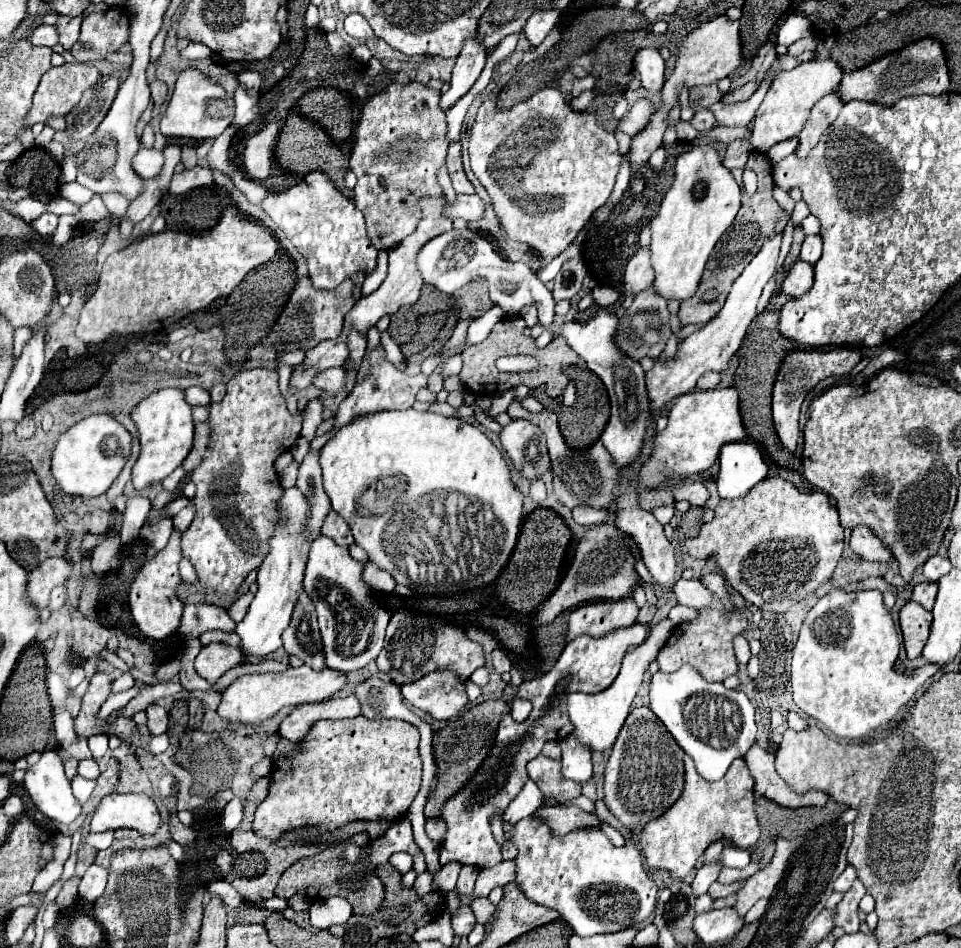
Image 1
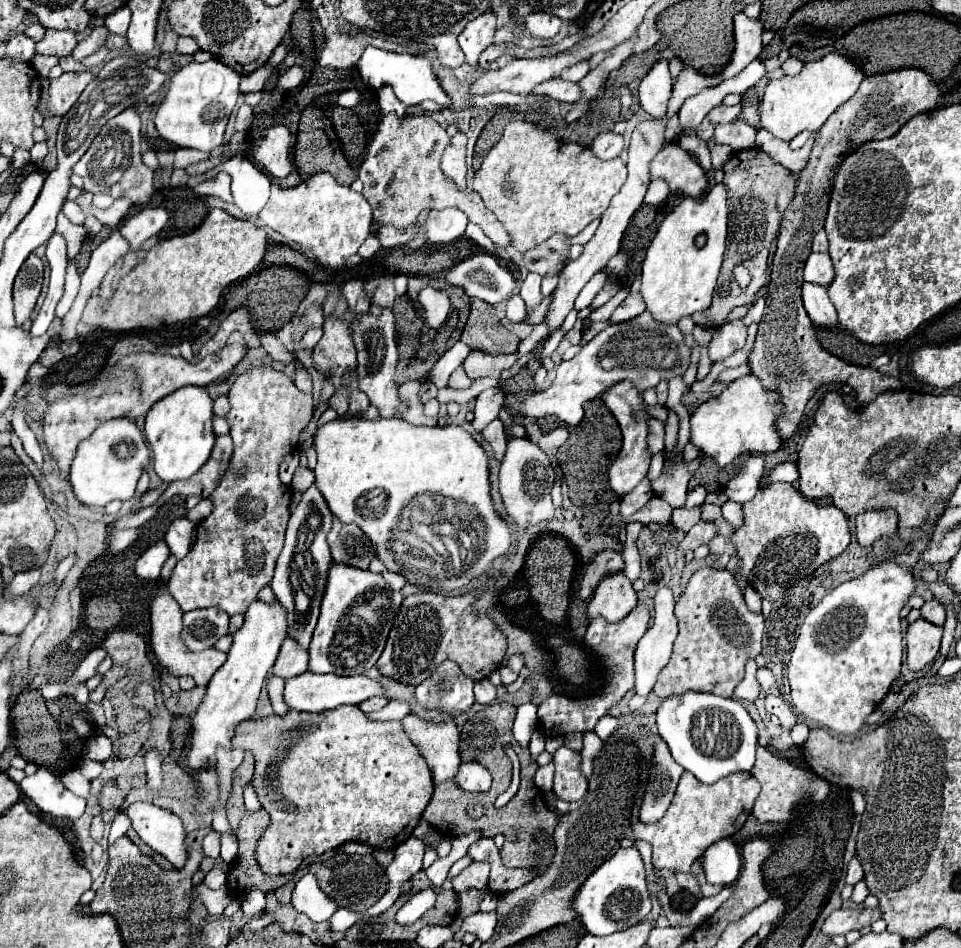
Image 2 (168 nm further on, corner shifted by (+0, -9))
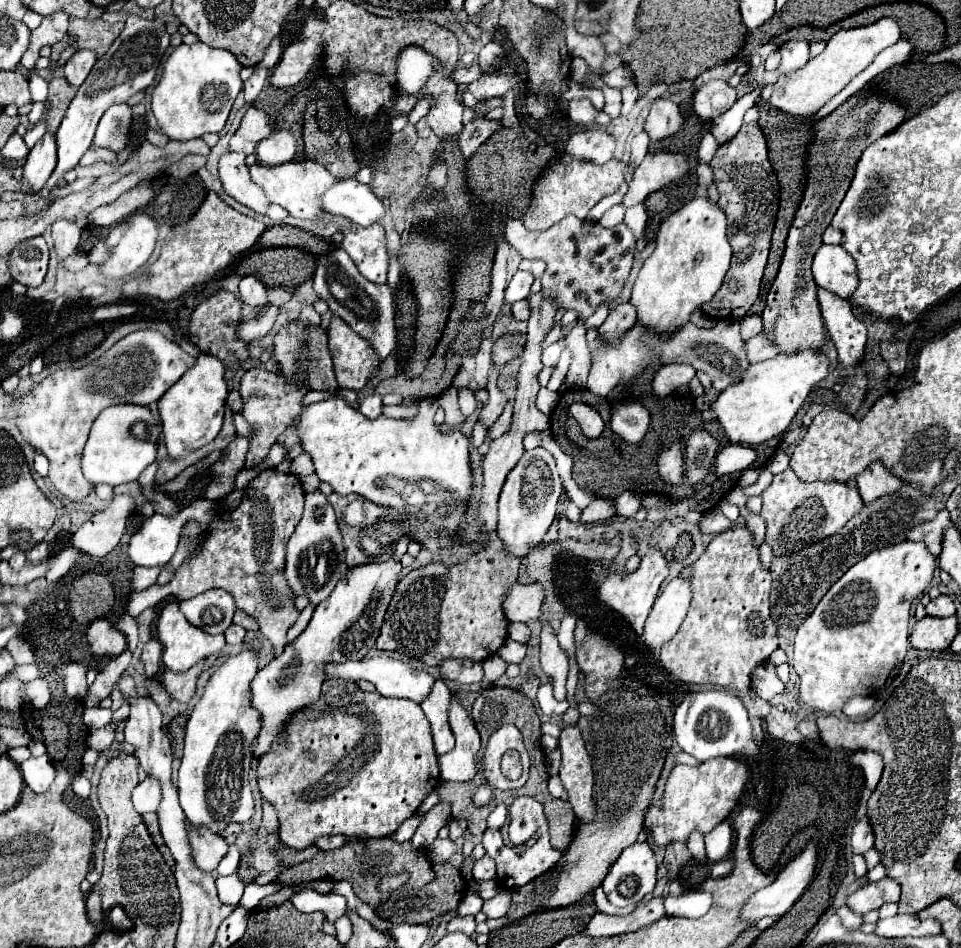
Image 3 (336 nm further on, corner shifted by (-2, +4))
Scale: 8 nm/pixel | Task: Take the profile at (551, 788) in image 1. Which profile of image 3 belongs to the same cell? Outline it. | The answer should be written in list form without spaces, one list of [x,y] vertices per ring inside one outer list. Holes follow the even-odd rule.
[[[574,726],[564,728],[560,734],[560,780],[568,792],[568,802],[572,804],[576,816],[580,820],[594,818],[594,802],[592,802],[592,786],[594,786],[594,772],[590,754],[584,748],[584,740],[580,730]]]

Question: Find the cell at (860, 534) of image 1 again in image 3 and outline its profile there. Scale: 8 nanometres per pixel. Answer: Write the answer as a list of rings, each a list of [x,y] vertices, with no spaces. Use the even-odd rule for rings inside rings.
[[[874,462],[856,482],[858,482],[862,502],[866,506],[872,504],[874,500],[878,500],[880,496],[890,496],[892,492],[900,490],[900,486],[904,484],[904,482],[900,482],[900,478],[890,474],[880,462]]]

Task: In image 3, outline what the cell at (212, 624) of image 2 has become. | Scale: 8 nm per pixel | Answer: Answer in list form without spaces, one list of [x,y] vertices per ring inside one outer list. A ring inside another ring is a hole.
[[[208,590],[196,598],[180,602],[186,620],[208,634],[220,634],[232,624],[236,604],[224,590]]]

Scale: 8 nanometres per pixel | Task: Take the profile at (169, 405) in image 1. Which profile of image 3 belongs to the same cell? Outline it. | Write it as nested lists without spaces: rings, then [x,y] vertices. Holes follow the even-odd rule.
[[[200,354],[198,362],[158,400],[162,436],[164,436],[168,458],[178,460],[182,456],[188,456],[190,452],[200,450],[202,446],[210,444],[218,436],[224,420],[226,396],[228,396],[228,388],[224,380],[222,360],[210,354]]]

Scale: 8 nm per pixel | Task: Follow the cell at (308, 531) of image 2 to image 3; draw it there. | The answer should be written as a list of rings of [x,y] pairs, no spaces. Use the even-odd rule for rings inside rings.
[[[320,490],[306,492],[302,520],[298,522],[294,534],[286,544],[284,576],[288,578],[288,586],[292,588],[292,592],[296,592],[296,596],[308,596],[310,604],[318,606],[334,590],[336,582],[344,576],[346,568],[348,566],[344,562],[344,546],[328,496]]]

